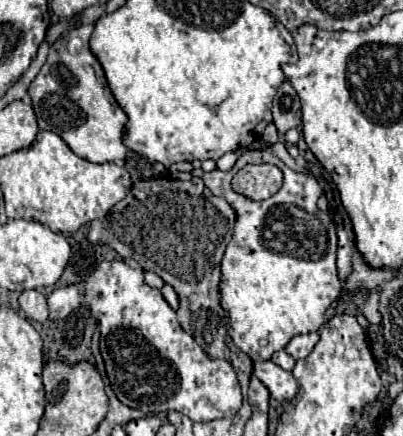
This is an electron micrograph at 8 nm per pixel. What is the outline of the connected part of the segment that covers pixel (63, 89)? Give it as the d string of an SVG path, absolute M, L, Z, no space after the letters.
M95 22L81 24L67 36L61 36L49 48L47 62L29 86L29 96L37 114L39 128L59 134L77 156L95 164L127 162L131 158L131 150L123 142L123 136L127 132L127 114L119 108L110 89L106 90L99 82L93 68L93 62L97 60L95 54L87 48L79 54L69 54L67 50L67 38L79 36L83 44L87 44L93 28Z

